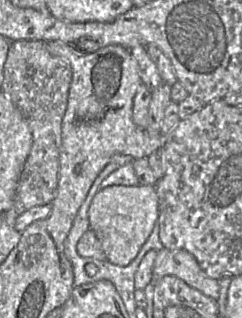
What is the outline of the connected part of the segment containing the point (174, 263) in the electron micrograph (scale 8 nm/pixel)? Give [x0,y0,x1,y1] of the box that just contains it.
[152,248,219,297]

